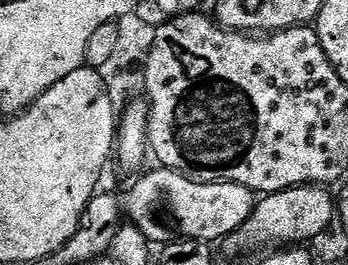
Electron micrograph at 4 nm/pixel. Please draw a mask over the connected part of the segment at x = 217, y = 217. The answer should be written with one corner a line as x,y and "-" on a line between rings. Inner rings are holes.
153,167
146,177
141,177
134,183
133,190
125,197
125,209
129,212
128,220
137,225
139,231
143,231
143,235
147,235
150,243
176,243
183,240
217,243
232,235
239,227
243,227
247,219
251,219
258,200
258,194
239,183
193,181
187,175
176,173
173,169

